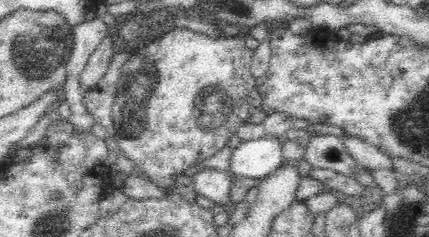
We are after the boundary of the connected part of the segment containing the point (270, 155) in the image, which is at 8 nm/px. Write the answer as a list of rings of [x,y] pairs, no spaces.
[[[274,136],[242,141],[232,149],[230,169],[236,177],[265,178],[282,163],[282,144]]]

